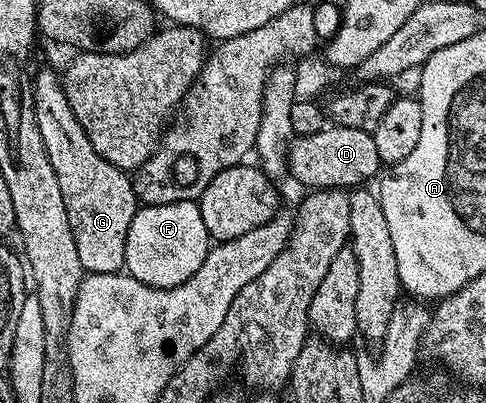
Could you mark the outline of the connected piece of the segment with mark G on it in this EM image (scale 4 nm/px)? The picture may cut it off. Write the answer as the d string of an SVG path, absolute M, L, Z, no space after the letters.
M43 69L39 74L36 72L33 84L37 127L41 131L41 139L45 139L49 163L53 163L53 171L57 171L57 184L61 186L61 199L65 199L65 211L69 215L69 227L73 227L73 239L77 243L81 267L87 273L120 272L125 266L125 239L129 235L129 225L133 223L137 208L131 177L124 170L113 167L113 163L101 159L97 151L93 151L93 143L89 143L85 127L77 123L77 115L73 115L73 107L69 107L69 99L65 95L58 72L55 74L51 69Z

